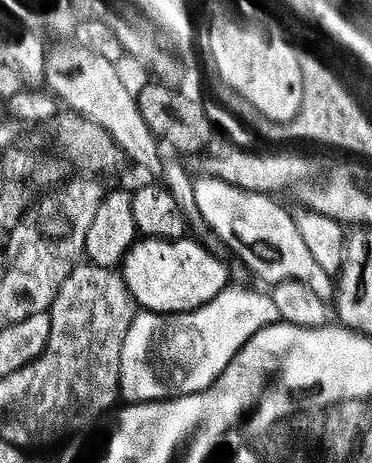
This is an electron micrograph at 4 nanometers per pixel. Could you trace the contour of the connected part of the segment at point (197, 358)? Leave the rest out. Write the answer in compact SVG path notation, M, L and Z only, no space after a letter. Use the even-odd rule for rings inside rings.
M216 295L195 313L164 317L128 316L116 342L114 396L125 401L157 401L161 397L175 397L179 393L194 393L196 389L206 389L264 328L262 315L251 309L251 305L250 300L237 296Z

